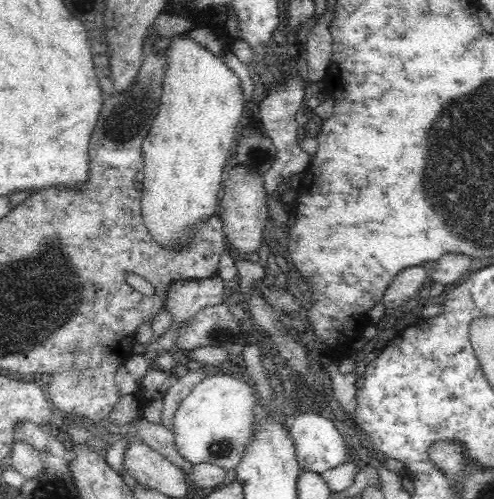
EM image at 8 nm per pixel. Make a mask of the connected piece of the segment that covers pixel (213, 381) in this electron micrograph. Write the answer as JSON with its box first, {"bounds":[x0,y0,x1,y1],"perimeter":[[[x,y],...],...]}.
{"bounds":[174,370,259,470],"perimeter":[[[220,370],[198,382],[174,414],[174,440],[180,456],[192,464],[214,463],[230,470],[243,457],[259,397],[236,372]]]}

